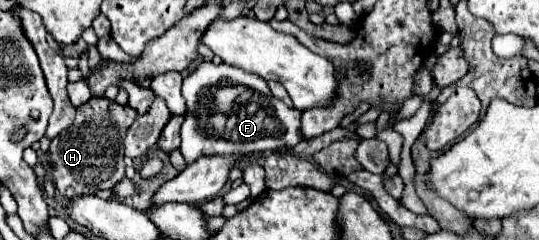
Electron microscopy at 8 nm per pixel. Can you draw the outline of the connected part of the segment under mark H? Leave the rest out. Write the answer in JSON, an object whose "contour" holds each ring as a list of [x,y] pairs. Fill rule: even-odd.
{"contour":[[[92,97],[76,109],[72,127],[54,137],[48,149],[52,181],[64,199],[72,201],[78,195],[94,195],[100,189],[112,189],[124,177],[122,141],[136,115],[136,109],[130,105],[118,105],[106,97]]]}

